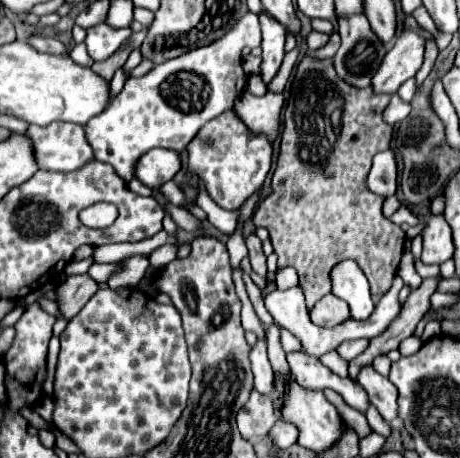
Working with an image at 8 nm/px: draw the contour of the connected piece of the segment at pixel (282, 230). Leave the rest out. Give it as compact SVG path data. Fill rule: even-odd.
M302 56L296 66L290 98L284 106L280 152L276 160L276 170L270 180L270 194L262 198L252 216L256 226L270 232L274 252L278 256L278 266L294 266L300 276L300 284L306 288L308 310L332 292L330 270L350 258L354 260L370 282L370 292L382 296L390 290L396 276L396 268L402 258L406 234L394 222L386 220L382 214L384 198L366 188L366 176L372 166L372 156L390 148L392 126L382 120L382 112L392 96L376 94L370 86L364 90L350 88L334 76L332 60L312 60Z

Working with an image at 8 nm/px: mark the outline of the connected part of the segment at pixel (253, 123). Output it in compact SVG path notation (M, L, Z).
M244 92L234 102L236 114L250 126L250 130L266 132L266 136L270 136L270 142L274 142L278 136L282 106L284 106L284 96L274 92L266 92L264 96L254 96L250 92Z

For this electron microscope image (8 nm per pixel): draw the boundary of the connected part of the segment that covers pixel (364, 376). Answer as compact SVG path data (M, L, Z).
M364 366L364 368L360 368L358 384L368 392L370 402L378 408L378 412L384 416L386 422L390 422L392 418L398 416L398 404L396 404L398 392L386 376L378 374L372 366Z

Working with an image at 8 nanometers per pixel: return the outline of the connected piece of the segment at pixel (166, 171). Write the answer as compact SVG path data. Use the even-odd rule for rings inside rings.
M154 148L154 152L146 152L138 164L134 166L134 178L138 178L142 184L150 188L160 188L164 182L172 180L174 174L180 170L180 154L178 152L166 152Z

